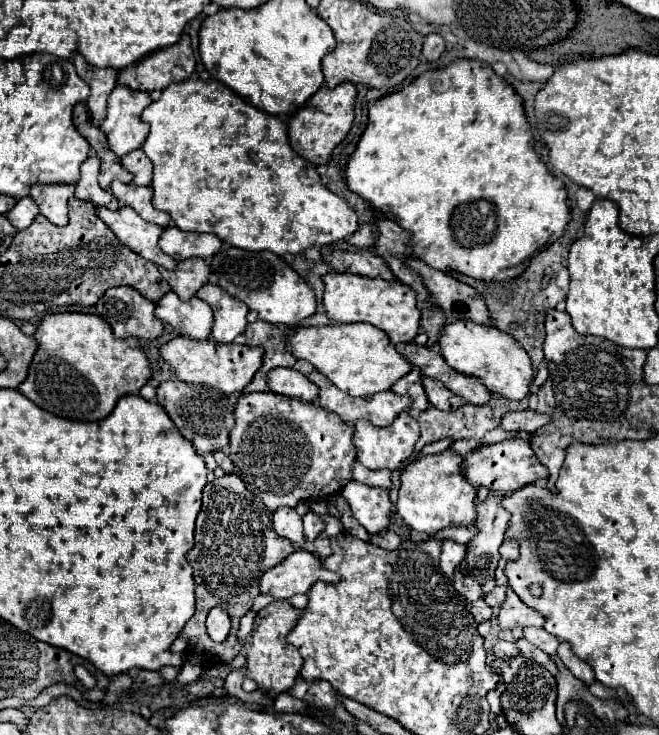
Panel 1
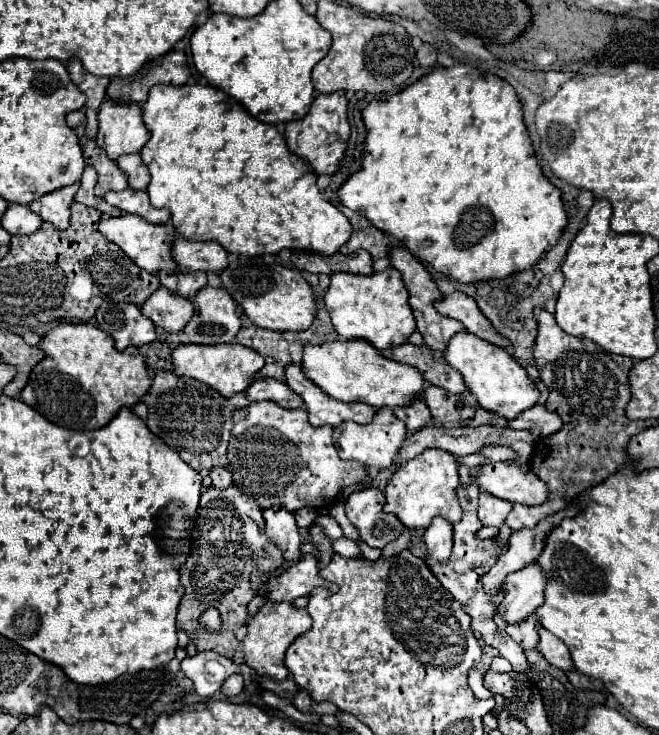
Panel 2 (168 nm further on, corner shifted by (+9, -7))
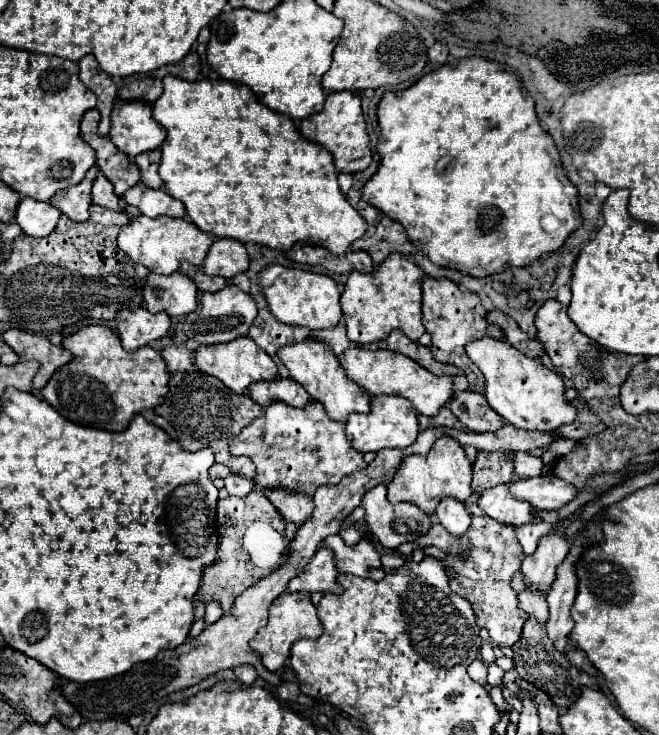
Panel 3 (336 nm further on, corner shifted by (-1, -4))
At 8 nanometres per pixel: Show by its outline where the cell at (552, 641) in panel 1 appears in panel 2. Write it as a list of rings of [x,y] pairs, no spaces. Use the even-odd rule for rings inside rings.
[[[529,617],[525,619],[523,623],[519,625],[509,625],[507,627],[507,633],[525,649],[537,649],[537,643],[539,643],[539,633],[537,633],[537,619],[535,617]]]

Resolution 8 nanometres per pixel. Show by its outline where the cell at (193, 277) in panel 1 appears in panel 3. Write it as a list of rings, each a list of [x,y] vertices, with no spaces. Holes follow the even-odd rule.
[[[181,264],[181,272],[189,274],[195,280],[195,284],[197,284],[197,288],[201,292],[217,292],[223,286],[227,286],[225,278],[221,278],[221,276],[207,276],[205,272],[201,272],[201,268],[191,266],[191,264]]]

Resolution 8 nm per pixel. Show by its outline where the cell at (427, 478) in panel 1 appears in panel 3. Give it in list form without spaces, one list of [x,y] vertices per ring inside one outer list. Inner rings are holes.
[[[441,436],[439,440],[435,440],[435,444],[427,454],[411,454],[401,460],[393,480],[387,484],[387,500],[391,504],[411,502],[419,506],[423,512],[433,514],[437,504],[447,496],[465,502],[471,496],[469,484],[471,484],[471,462],[467,460],[463,446],[451,436]]]

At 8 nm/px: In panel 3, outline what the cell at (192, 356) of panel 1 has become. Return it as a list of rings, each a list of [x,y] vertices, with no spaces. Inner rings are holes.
[[[249,336],[235,338],[225,344],[215,344],[215,346],[199,346],[195,352],[195,364],[201,372],[211,374],[219,378],[227,388],[231,388],[235,394],[243,394],[249,384],[259,382],[259,380],[275,380],[277,378],[277,364],[263,352]]]

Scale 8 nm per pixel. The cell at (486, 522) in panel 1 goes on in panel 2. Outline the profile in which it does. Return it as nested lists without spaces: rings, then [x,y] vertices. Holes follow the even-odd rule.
[[[479,493],[479,509],[477,509],[477,515],[479,515],[479,521],[485,525],[485,527],[497,527],[501,529],[501,525],[505,523],[507,515],[511,513],[513,505],[509,501],[501,501],[489,493]]]

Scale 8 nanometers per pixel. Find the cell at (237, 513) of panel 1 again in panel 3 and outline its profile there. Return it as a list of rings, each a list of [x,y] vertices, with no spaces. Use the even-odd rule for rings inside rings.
[[[253,490],[245,498],[229,496],[219,500],[217,504],[217,526],[219,526],[219,550],[217,560],[211,568],[203,572],[201,590],[195,596],[195,602],[217,600],[227,614],[235,602],[235,598],[247,590],[251,584],[273,572],[283,564],[283,552],[293,540],[295,524],[283,520],[279,510],[267,500],[267,496],[259,490]]]

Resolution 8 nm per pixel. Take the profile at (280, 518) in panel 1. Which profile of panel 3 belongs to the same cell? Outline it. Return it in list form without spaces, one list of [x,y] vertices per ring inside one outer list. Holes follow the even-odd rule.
[[[267,488],[265,496],[275,504],[275,508],[297,526],[303,524],[313,512],[313,498],[303,492],[287,492],[287,488]]]

